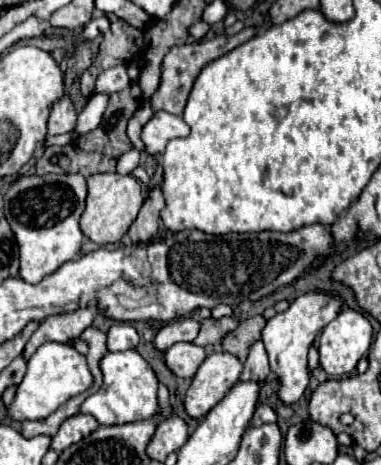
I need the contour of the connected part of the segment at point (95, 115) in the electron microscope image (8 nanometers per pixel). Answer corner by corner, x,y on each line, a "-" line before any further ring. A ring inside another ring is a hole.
92,94
88,104
84,106
84,110
78,114
78,124
72,132
68,134
60,134
60,136
46,136
44,144
46,146
66,146
66,144
74,144
74,140
86,132
92,132
94,128
100,126
102,122
102,116
104,116
104,110
106,110
106,104
108,104
108,96
102,96
102,94

